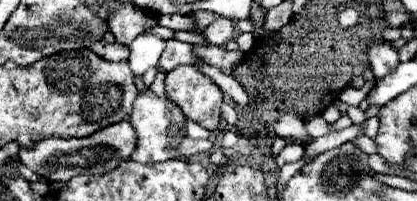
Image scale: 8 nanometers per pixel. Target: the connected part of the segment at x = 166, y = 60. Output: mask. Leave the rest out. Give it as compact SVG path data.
M166 40L166 48L160 56L160 68L170 72L172 68L180 66L180 64L196 64L198 58L192 52L192 46L186 42L178 42L178 40Z

